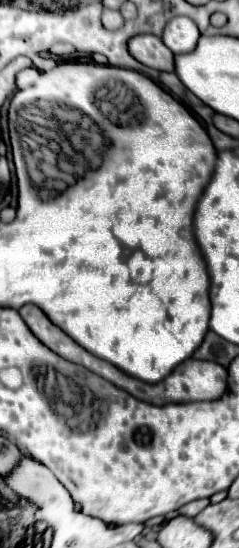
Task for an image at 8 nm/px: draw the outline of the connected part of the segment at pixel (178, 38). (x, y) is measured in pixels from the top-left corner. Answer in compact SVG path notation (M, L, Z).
M174 16L162 34L162 42L174 52L174 54L184 54L192 52L196 48L196 42L200 38L198 26L192 22L188 16Z

